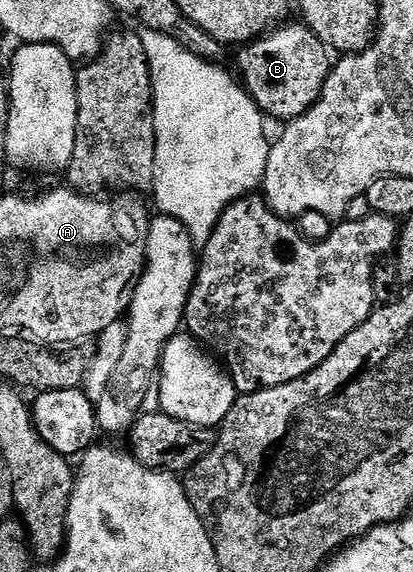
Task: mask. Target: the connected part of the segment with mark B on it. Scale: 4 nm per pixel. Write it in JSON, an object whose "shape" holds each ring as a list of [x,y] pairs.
{"shape":[[[301,24],[285,25],[278,25],[242,45],[238,49],[241,51],[237,54],[237,70],[241,73],[240,81],[262,114],[270,119],[282,118],[282,123],[288,124],[303,116],[321,99],[321,90],[335,62],[329,59],[330,47],[315,38],[311,30]]]}

